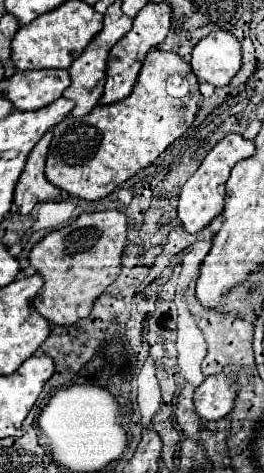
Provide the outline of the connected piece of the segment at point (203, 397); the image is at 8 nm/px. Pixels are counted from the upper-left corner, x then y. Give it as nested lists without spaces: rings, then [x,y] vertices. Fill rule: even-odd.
[[[207,376],[193,394],[195,414],[203,420],[219,420],[233,408],[237,386],[227,376]]]

